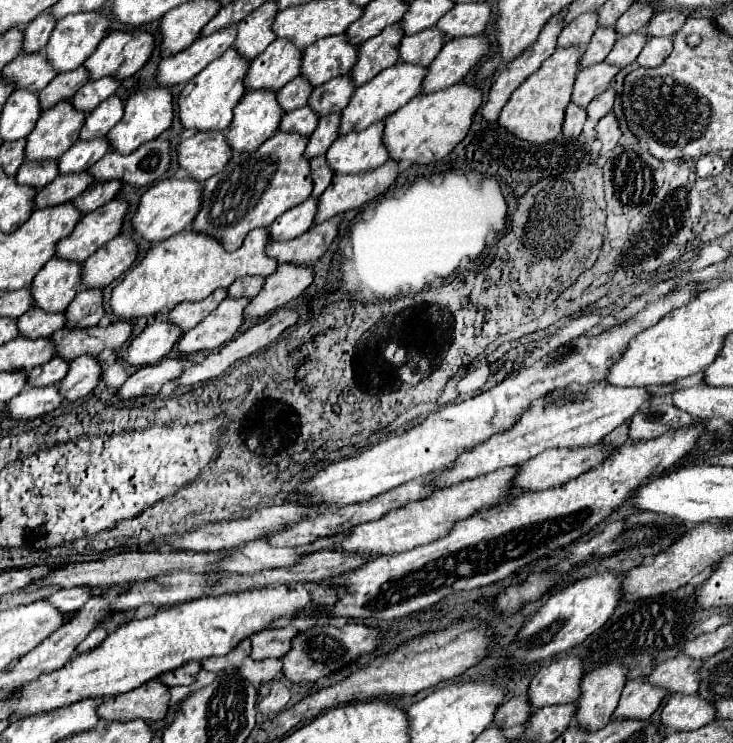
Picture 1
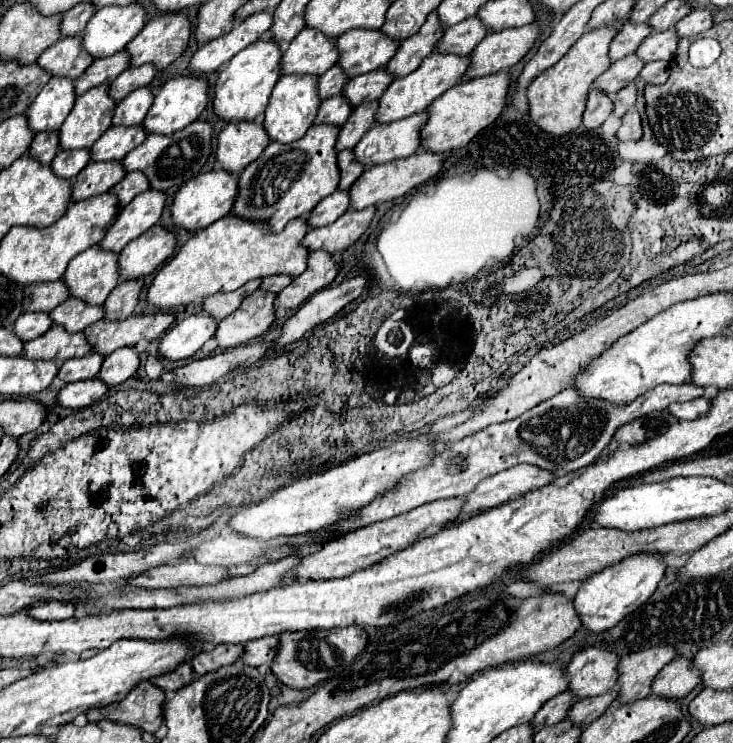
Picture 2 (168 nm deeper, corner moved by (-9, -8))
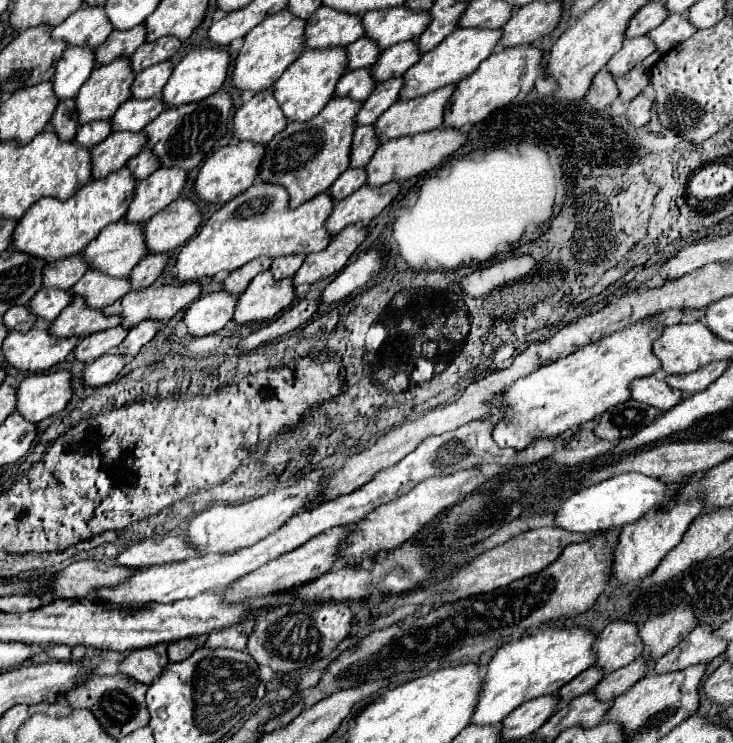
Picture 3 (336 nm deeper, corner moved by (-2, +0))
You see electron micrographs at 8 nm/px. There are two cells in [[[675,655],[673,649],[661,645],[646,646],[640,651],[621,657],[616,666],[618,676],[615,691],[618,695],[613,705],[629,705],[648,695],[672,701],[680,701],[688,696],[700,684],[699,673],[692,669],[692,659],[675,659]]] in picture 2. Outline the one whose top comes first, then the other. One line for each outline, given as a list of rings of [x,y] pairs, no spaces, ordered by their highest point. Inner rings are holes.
[[[661,645],[653,647],[646,646],[646,648],[640,651],[621,657],[618,666],[616,666],[618,676],[615,691],[618,695],[613,705],[629,705],[650,695],[650,686],[653,683],[653,679],[666,664],[674,661],[675,655],[676,652],[673,649]]]
[[[674,659],[655,676],[650,686],[650,695],[680,701],[698,684],[700,684],[699,673],[692,669],[692,659]]]

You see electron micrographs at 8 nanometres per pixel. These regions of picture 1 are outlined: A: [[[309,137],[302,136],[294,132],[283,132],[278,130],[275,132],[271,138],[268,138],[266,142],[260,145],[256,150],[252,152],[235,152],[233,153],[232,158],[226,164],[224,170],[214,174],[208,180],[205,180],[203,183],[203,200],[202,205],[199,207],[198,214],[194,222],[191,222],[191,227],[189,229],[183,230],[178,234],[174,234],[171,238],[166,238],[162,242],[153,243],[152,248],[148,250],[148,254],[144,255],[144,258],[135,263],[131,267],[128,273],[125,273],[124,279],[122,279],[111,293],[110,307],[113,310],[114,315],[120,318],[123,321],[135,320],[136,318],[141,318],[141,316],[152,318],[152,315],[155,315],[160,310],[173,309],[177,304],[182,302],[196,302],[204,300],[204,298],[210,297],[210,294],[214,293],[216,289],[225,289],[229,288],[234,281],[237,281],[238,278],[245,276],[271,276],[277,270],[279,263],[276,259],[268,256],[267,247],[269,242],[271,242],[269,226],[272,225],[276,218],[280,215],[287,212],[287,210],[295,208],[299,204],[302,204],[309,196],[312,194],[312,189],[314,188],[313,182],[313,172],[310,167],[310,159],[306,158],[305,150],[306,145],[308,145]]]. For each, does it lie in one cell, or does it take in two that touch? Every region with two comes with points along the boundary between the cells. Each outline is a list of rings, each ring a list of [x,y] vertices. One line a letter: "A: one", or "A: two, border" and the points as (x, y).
A: two, border (268, 227), (261, 226), (252, 229), (234, 250), (226, 249), (217, 238), (190, 228)

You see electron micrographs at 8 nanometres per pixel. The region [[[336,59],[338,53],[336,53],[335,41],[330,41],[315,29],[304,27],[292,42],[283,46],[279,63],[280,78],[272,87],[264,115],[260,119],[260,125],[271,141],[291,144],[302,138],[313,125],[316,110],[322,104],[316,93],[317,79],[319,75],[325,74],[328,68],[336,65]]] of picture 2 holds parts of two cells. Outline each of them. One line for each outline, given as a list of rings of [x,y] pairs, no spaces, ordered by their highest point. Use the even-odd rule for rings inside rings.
[[[306,27],[295,36],[292,42],[283,46],[280,58],[280,75],[300,77],[325,74],[328,68],[336,65],[335,41],[330,41],[315,29]]]
[[[299,75],[282,76],[274,87],[272,87],[267,106],[260,119],[264,133],[268,138],[280,144],[291,144],[299,140],[313,125],[316,110],[322,104],[319,95],[316,93],[316,83],[318,76],[300,77]]]

